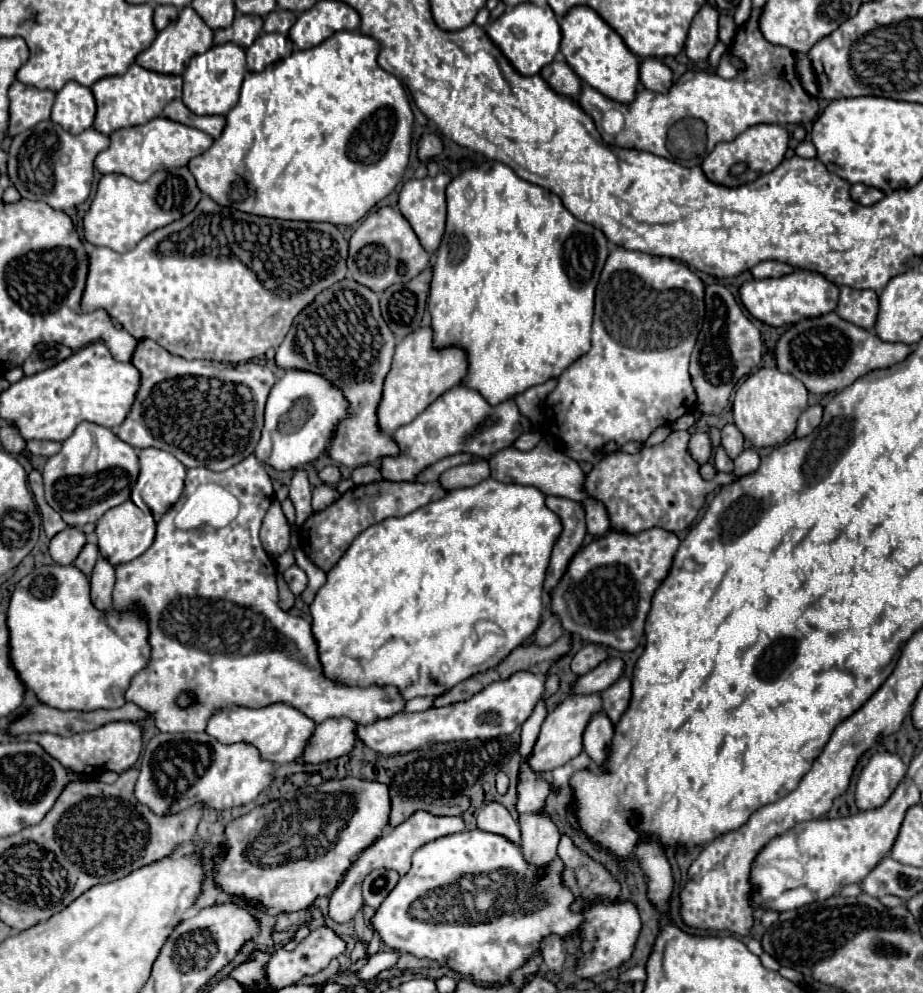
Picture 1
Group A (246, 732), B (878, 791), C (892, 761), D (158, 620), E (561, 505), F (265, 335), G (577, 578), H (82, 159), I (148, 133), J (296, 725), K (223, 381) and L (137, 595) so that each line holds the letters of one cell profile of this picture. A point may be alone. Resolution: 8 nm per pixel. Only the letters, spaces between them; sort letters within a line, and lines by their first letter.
A J
B C
D L
E
F
G
H
I
K

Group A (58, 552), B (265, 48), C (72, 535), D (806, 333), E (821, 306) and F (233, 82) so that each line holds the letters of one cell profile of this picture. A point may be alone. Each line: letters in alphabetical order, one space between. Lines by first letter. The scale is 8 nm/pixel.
A C
B
D
E
F

